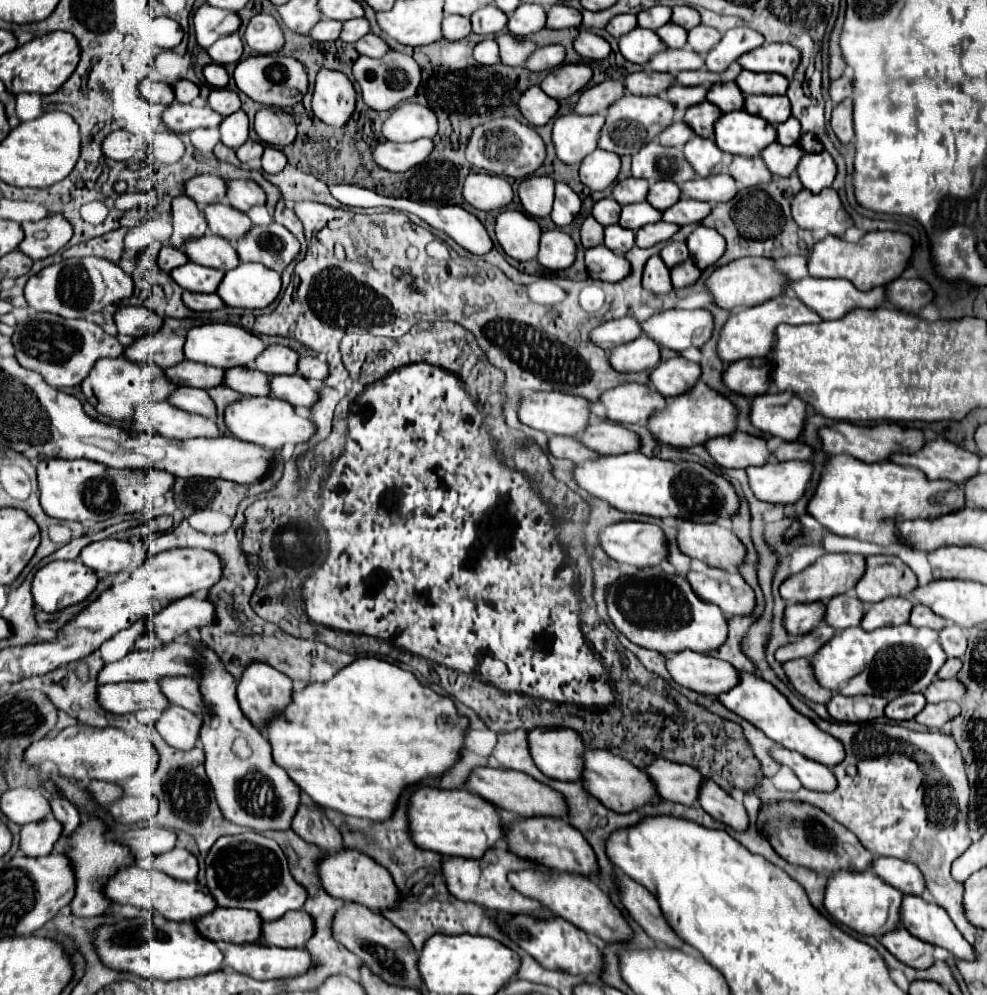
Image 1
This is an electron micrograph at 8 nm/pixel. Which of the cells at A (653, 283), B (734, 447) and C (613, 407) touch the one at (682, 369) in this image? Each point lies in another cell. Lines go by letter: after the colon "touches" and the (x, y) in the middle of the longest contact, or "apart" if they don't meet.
A: apart
B: apart
C: touches (657, 391)

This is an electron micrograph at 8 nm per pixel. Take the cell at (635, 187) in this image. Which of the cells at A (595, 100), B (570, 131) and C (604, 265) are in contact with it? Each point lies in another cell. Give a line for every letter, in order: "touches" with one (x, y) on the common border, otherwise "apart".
A: apart
B: apart
C: apart

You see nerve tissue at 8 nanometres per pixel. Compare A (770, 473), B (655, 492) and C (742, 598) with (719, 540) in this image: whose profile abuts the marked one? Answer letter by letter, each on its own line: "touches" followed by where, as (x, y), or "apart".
A: apart
B: touches (699, 521)
C: touches (720, 567)

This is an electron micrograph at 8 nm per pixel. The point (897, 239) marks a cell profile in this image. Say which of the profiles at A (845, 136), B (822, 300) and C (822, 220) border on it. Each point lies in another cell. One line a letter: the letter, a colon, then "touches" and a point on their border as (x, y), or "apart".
A: apart
B: touches (847, 280)
C: touches (834, 235)

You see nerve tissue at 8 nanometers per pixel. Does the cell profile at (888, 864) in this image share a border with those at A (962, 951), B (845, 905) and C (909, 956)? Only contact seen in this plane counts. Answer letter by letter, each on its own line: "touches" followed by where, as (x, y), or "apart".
A: touches (914, 894)
B: touches (886, 882)
C: apart

